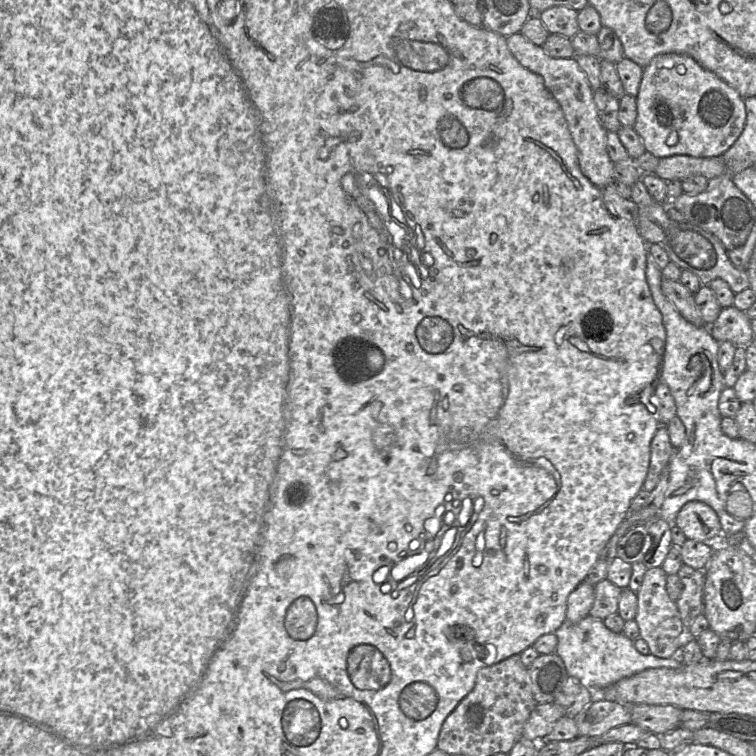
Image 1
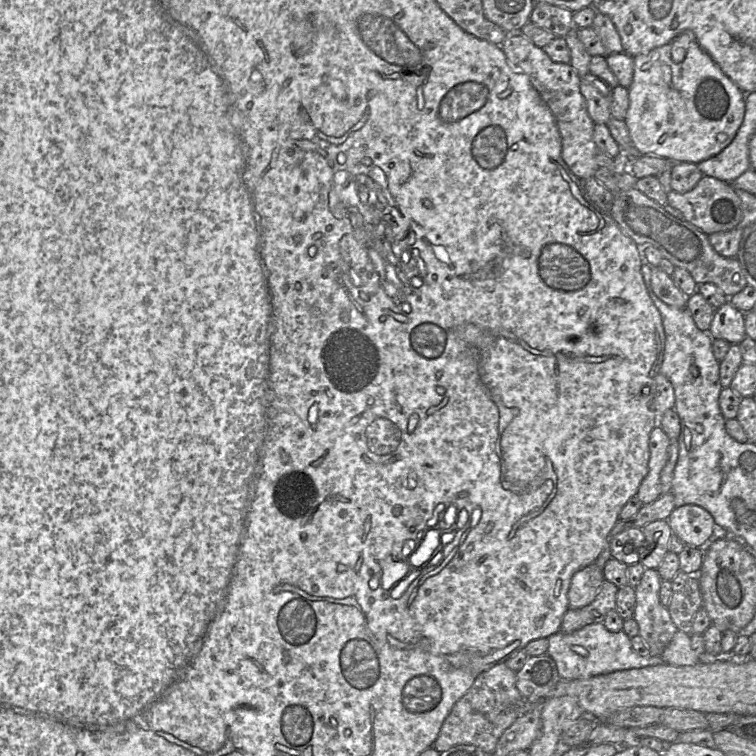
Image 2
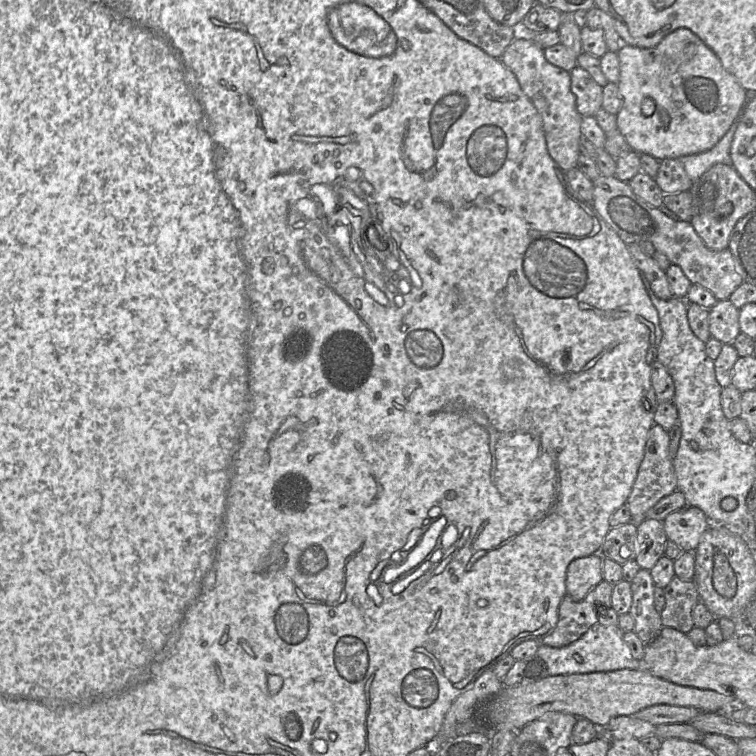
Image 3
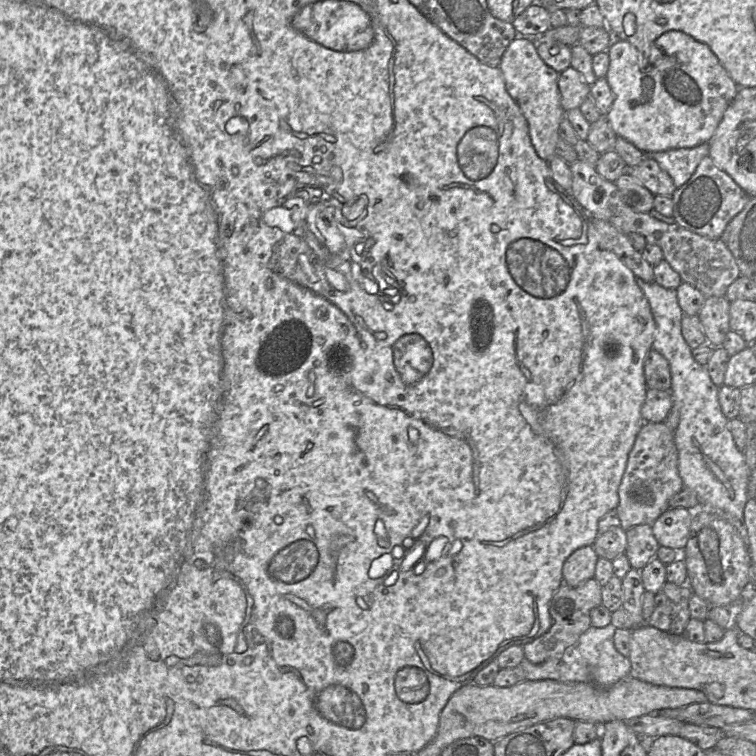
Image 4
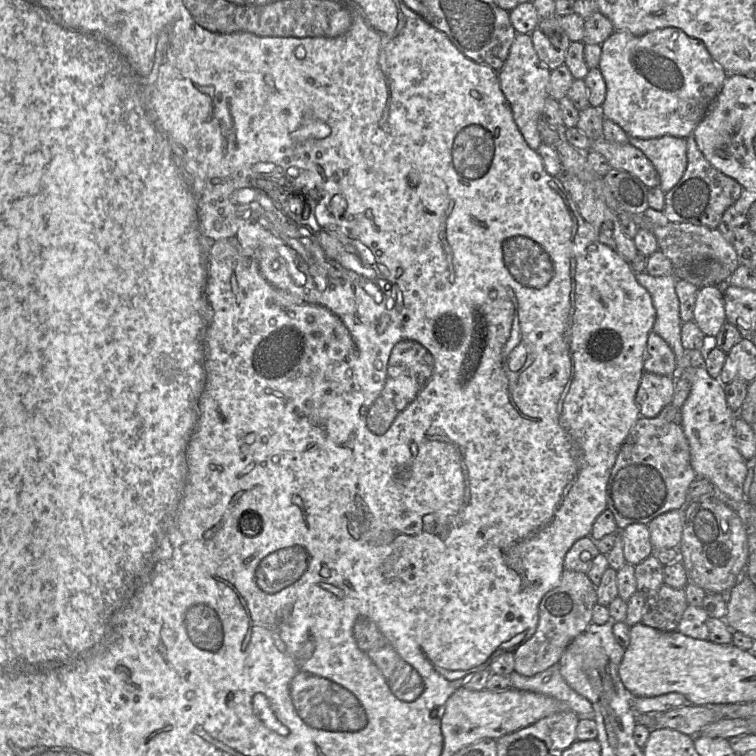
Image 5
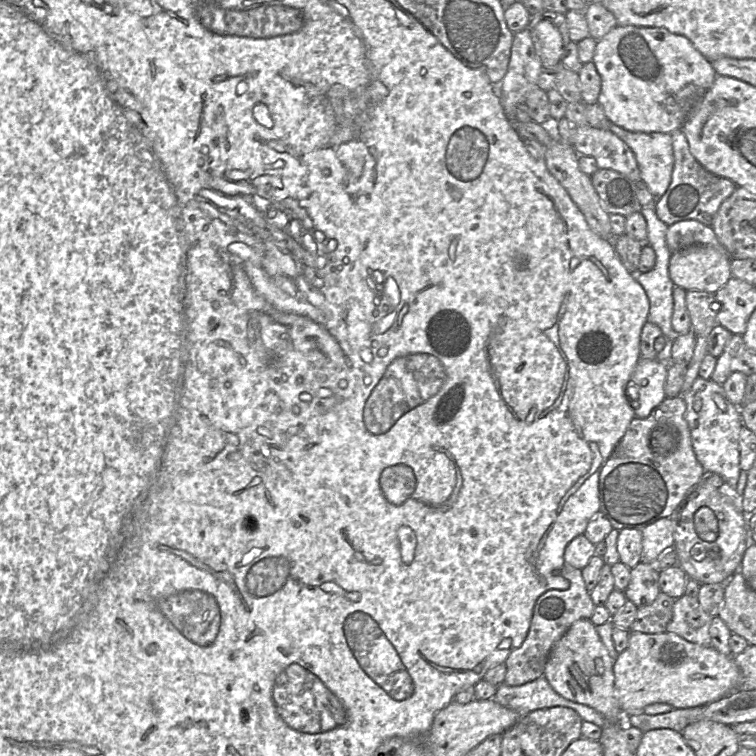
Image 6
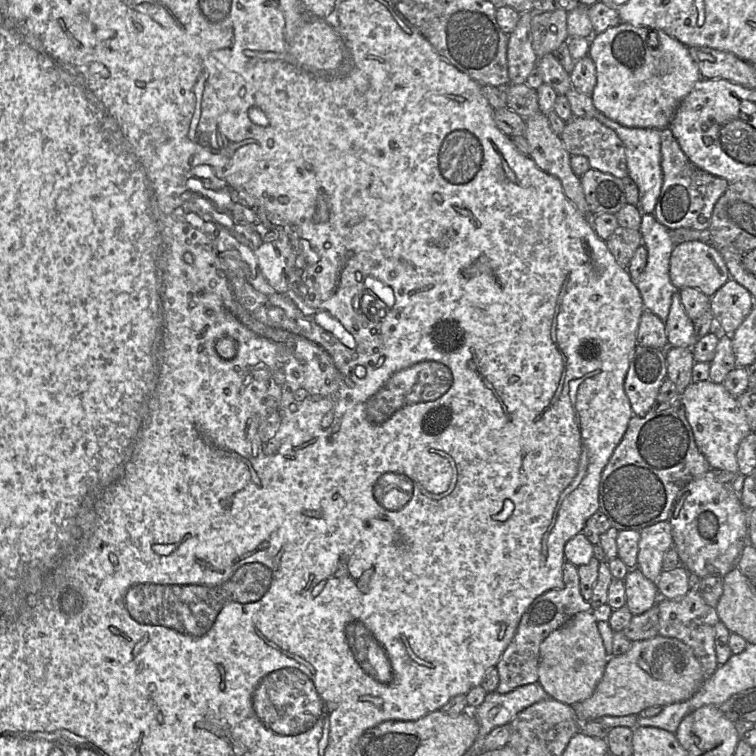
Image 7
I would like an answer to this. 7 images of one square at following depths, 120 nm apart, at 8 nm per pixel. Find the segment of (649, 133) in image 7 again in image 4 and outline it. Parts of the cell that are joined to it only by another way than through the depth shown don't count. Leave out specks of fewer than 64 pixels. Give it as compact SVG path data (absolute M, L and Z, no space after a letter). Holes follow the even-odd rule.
M703 143L691 148L671 149L645 153L653 158L672 178L676 188L685 184L695 172L700 161L709 156L709 145Z

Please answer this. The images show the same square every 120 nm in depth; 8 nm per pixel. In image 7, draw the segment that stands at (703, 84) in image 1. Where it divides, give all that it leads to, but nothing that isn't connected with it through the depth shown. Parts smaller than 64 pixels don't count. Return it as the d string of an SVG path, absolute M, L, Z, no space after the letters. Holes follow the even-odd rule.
M621 22L590 39L588 55L596 66L597 82L591 95L596 109L611 120L632 128L667 128L683 99L702 79L689 49L658 28L636 27Z

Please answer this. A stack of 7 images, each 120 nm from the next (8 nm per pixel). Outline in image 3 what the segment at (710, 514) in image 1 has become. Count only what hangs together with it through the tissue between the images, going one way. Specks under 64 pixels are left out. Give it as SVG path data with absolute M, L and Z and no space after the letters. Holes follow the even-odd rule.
M686 506L670 513L663 521L668 540L675 542L682 551L694 552L702 534L711 522L697 507Z

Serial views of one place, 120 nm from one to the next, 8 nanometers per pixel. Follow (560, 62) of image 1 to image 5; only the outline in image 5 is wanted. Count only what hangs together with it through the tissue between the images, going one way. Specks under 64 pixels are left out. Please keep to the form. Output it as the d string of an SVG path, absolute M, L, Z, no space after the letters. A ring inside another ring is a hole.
M516 33L504 66L498 71L500 88L507 99L514 121L530 148L537 150L542 144L538 121L548 94L551 70L538 57L530 34Z

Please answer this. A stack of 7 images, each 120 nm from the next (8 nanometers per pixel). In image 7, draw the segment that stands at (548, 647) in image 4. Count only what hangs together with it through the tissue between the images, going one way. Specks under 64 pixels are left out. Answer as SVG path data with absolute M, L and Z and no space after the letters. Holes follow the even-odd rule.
M567 561L563 566L563 582L562 589L552 589L540 595L522 615L512 641L496 665L499 673L497 693L506 694L520 686L537 682L540 645L544 639L576 614L592 610L590 602L583 598L580 591L578 567Z

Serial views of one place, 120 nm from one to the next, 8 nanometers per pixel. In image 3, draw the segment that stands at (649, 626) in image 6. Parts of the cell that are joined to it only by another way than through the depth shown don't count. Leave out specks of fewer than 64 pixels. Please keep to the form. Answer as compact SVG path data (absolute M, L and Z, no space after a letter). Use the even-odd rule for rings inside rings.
M674 576L664 587L664 595L665 606L660 613L662 625L687 634L694 627L692 610L700 601L695 582Z

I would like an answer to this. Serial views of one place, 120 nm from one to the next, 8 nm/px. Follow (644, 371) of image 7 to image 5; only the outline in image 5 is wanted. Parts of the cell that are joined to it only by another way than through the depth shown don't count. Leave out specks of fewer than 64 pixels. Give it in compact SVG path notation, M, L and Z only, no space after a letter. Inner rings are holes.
M644 372L635 395L640 417L656 417L665 406L672 404L674 390L674 377Z

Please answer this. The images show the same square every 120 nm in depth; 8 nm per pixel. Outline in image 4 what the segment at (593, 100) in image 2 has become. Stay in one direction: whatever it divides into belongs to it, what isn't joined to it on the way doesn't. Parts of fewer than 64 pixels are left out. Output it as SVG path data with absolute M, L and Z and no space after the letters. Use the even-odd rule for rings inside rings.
M570 66L559 74L558 88L561 95L561 105L567 112L580 107L590 95L591 85L585 82L581 73Z

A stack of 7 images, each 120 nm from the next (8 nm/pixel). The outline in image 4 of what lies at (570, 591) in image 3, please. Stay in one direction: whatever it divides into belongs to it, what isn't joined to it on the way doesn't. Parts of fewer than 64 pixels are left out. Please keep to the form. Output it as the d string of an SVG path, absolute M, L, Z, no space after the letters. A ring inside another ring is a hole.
M592 545L578 548L564 561L563 581L571 587L576 587L593 578L598 558Z

